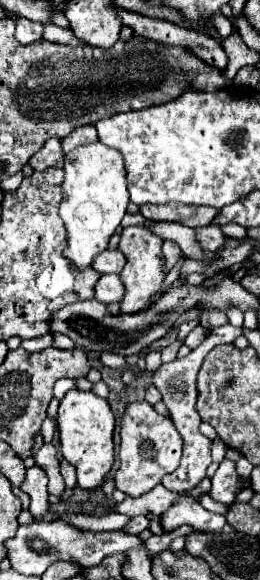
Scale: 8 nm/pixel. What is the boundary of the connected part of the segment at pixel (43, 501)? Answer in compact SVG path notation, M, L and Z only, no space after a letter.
M32 466L26 470L26 478L22 482L22 490L30 496L30 514L34 518L42 518L48 510L48 478L40 466Z

